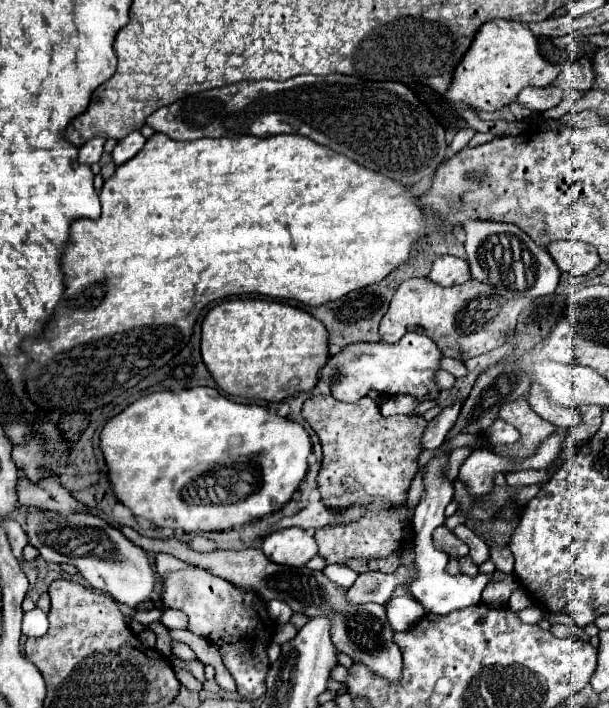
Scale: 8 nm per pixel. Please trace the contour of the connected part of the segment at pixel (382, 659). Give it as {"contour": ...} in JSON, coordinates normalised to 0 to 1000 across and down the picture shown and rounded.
{"contour":[[[190,742],[217,767],[230,770],[236,778],[253,778],[253,781],[279,781],[299,792],[309,792],[322,801],[335,801],[348,806],[351,812],[381,821],[388,829],[414,832],[437,849],[460,846],[479,857],[483,866],[496,866],[502,871],[539,871],[545,877],[545,908],[555,919],[575,925],[581,934],[591,934],[604,939],[614,951],[624,951],[627,956],[640,962],[657,959],[660,948],[660,925],[654,911],[644,905],[644,888],[637,888],[637,874],[634,874],[634,857],[621,852],[598,852],[598,855],[578,855],[568,846],[568,832],[555,829],[545,823],[529,806],[512,806],[506,801],[466,801],[450,792],[443,792],[427,775],[397,775],[397,778],[345,778],[345,781],[322,781],[309,775],[305,767],[276,761],[276,764],[256,764],[243,758],[230,758],[220,747],[213,744],[197,744]]]}

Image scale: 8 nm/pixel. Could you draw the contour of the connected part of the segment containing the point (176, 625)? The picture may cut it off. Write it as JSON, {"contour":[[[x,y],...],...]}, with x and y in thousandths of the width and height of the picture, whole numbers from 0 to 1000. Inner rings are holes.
{"contour":[[[269,860],[266,871],[263,871],[263,880],[276,888],[305,888],[305,871],[302,866],[296,863],[286,863],[286,860]]]}

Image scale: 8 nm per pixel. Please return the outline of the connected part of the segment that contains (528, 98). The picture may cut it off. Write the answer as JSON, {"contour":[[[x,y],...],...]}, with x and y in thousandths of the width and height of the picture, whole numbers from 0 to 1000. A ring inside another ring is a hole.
{"contour":[[[910,120],[887,123],[887,126],[867,123],[851,134],[851,145],[874,157],[897,157],[897,154],[913,151],[926,137],[929,137],[929,129]]]}

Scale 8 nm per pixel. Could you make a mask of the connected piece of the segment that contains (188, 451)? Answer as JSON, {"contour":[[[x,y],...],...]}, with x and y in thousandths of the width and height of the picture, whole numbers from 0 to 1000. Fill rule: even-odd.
{"contour":[[[315,547],[299,555],[282,555],[282,552],[246,555],[246,558],[230,561],[217,572],[210,572],[200,583],[194,583],[187,592],[181,592],[171,600],[164,612],[164,634],[177,657],[177,677],[181,677],[184,694],[200,713],[207,713],[223,730],[246,733],[256,744],[282,744],[282,747],[299,747],[312,753],[312,750],[374,750],[388,742],[401,742],[414,733],[424,733],[424,730],[433,730],[440,725],[463,719],[479,705],[483,694],[489,691],[493,679],[502,671],[506,643],[512,640],[512,626],[509,626],[509,614],[502,612],[502,606],[476,592],[447,586],[427,572],[384,569],[345,547]]]}

